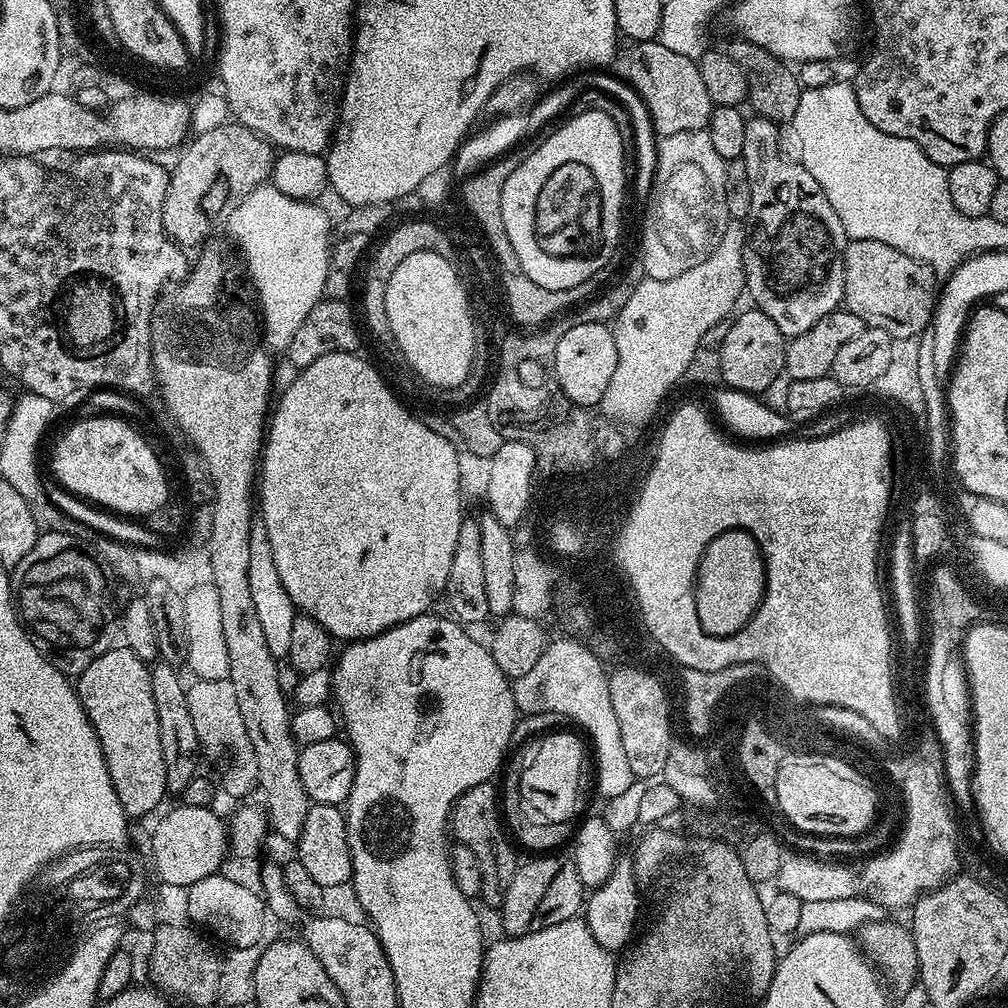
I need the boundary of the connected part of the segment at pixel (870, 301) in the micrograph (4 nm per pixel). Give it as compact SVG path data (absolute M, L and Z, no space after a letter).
M853 240L843 250L842 267L843 307L858 314L865 326L886 330L893 340L919 338L927 330L938 299L938 277L931 266L886 246L886 242Z

